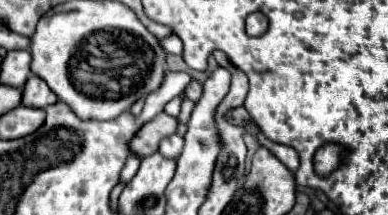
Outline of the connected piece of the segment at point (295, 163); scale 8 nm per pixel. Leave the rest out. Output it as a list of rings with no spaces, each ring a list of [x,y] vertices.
[[[265,140],[265,144],[263,144],[263,148],[267,148],[267,150],[271,150],[285,166],[289,166],[289,170],[292,172],[296,172],[300,166],[299,154],[293,150],[293,148],[289,148],[289,146],[283,146],[283,144],[275,144],[275,142],[271,142],[271,140]]]

